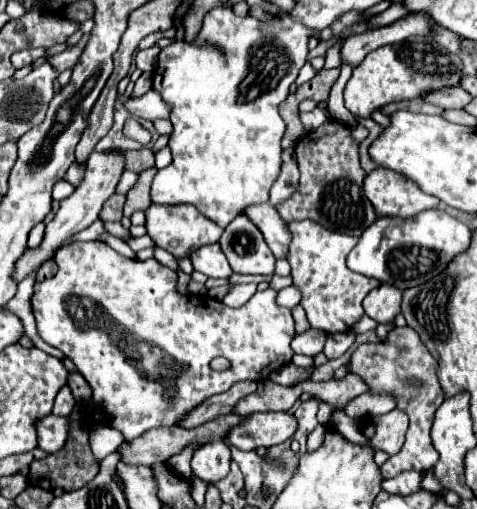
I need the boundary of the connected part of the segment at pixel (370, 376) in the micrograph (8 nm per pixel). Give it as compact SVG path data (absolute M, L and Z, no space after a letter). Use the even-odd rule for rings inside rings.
M395 327L387 341L383 343L365 343L357 347L357 351L351 357L351 371L365 379L365 383L371 387L371 393L393 393L397 397L397 407L403 409L409 415L409 429L403 449L389 457L387 463L381 467L383 479L391 479L403 471L429 471L439 455L435 453L431 445L431 423L437 407L443 403L443 391L435 377L437 363L433 361L431 353L427 353L427 347L421 345L419 335L411 327ZM415 383L421 383L419 387Z

